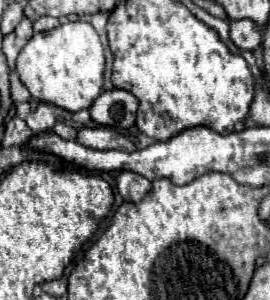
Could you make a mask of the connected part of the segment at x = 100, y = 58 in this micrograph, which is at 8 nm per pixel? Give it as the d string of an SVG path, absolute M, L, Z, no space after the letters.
M80 20L66 22L50 32L34 34L16 60L16 72L36 100L68 112L88 110L102 92L106 65L104 44L109 47L108 39L106 42L96 34L92 24Z

